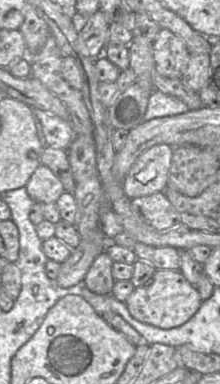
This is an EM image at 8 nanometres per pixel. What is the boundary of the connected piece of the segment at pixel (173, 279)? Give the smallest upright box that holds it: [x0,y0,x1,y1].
[125,269,202,329]

